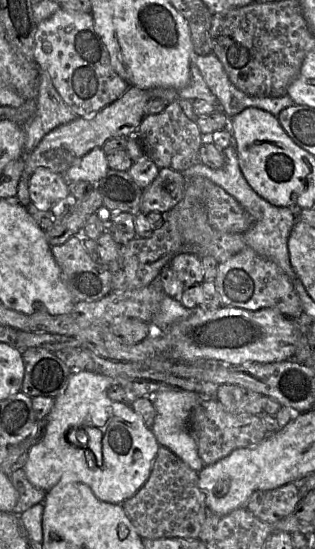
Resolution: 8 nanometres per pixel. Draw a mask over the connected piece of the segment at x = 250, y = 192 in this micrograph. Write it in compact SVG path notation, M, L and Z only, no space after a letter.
M233 145L224 148L223 153L225 155L225 163L221 168L212 169L199 163L181 173L184 176L205 177L231 195L253 218L253 224L243 233L247 246L251 247L257 254L275 262L293 281L297 278L297 275L290 263L288 238L296 222L296 216L288 206L272 205L250 187L240 170L237 153Z

